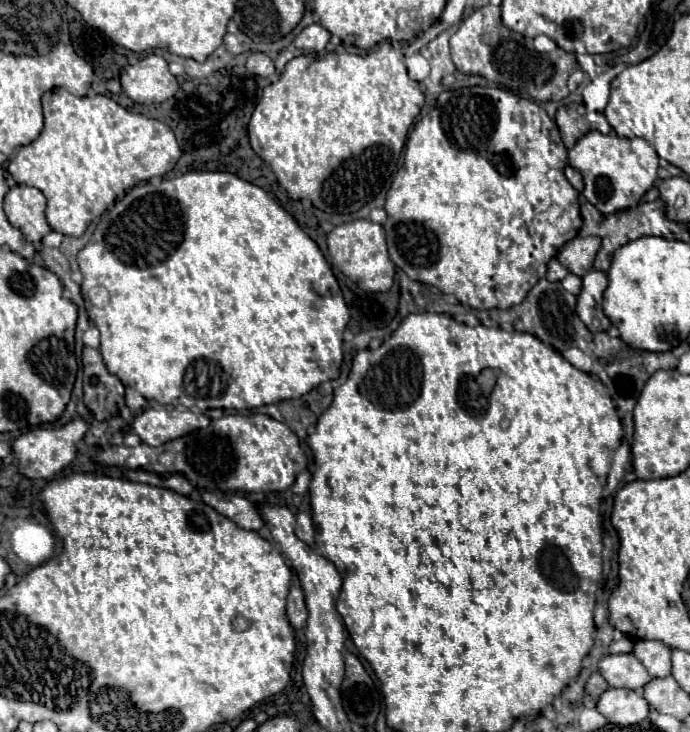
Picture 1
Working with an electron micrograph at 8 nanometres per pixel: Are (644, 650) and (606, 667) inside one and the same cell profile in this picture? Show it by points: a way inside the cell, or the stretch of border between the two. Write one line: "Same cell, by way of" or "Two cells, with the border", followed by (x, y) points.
Two cells, with the border (632, 652), (636, 656), (636, 659), (639, 659), (640, 663), (642, 663), (642, 665), (646, 667), (648, 673), (653, 678)

